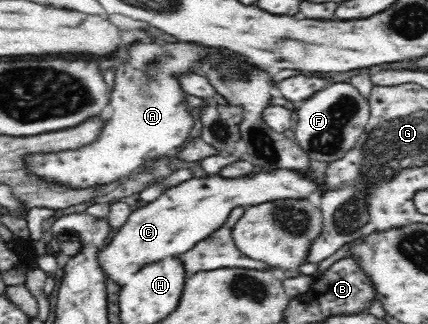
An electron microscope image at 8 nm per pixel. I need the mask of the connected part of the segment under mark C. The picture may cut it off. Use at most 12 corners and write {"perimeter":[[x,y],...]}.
{"perimeter":[[294,170],[192,177],[131,212],[100,251],[122,286],[178,257],[236,208],[300,200]]}

